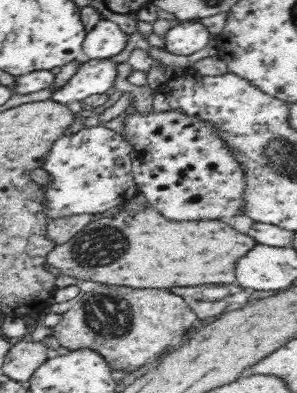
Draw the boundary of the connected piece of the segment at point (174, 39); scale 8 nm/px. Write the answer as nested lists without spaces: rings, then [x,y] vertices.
[[[184,21],[169,29],[162,39],[167,53],[193,55],[207,47],[210,37],[211,35],[202,24]]]

